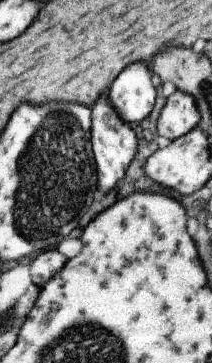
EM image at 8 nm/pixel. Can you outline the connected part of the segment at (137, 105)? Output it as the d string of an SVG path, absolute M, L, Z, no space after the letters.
M142 62L126 66L107 90L115 111L129 124L139 123L155 103L155 87Z

